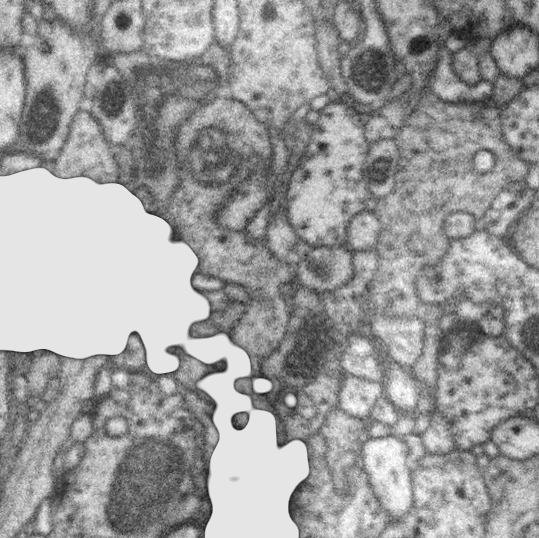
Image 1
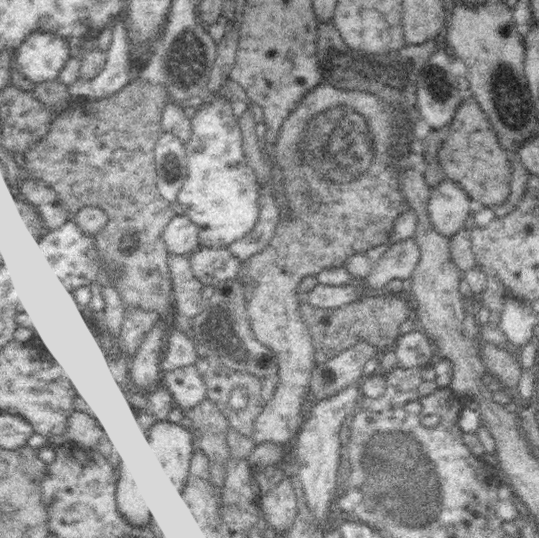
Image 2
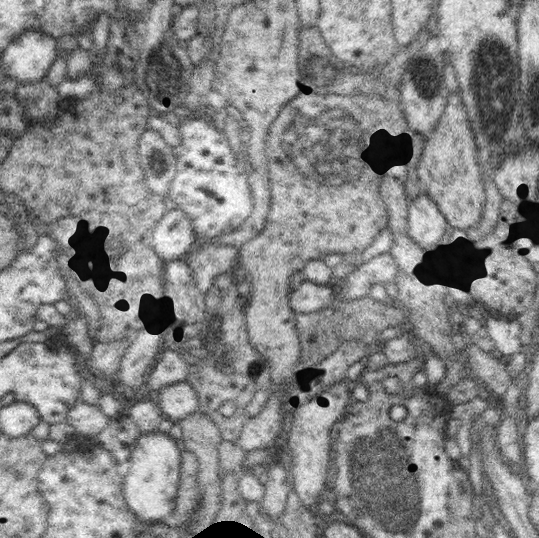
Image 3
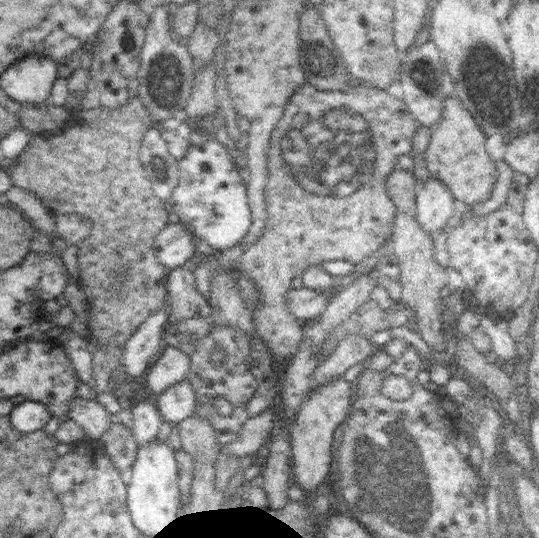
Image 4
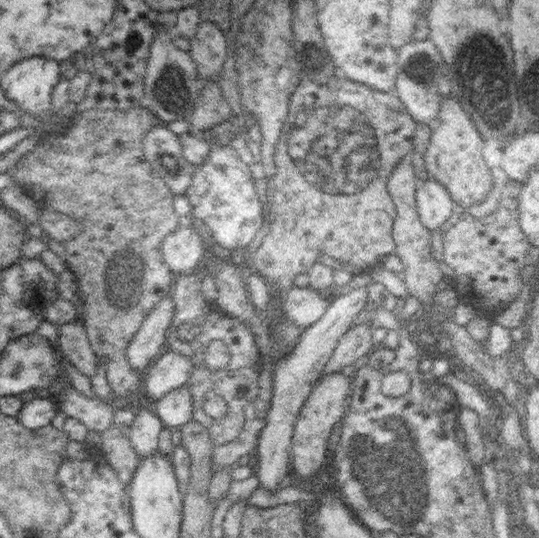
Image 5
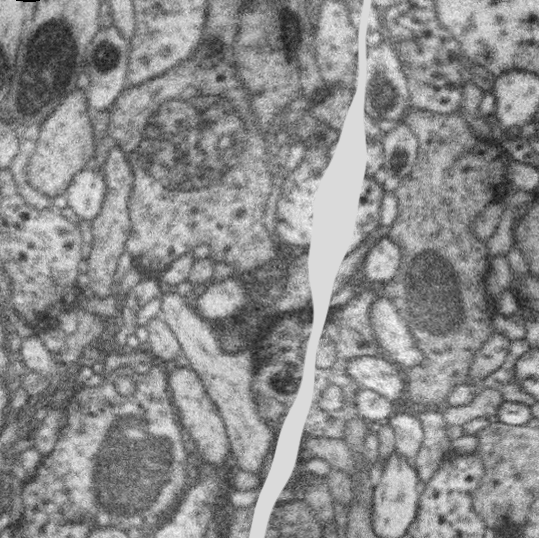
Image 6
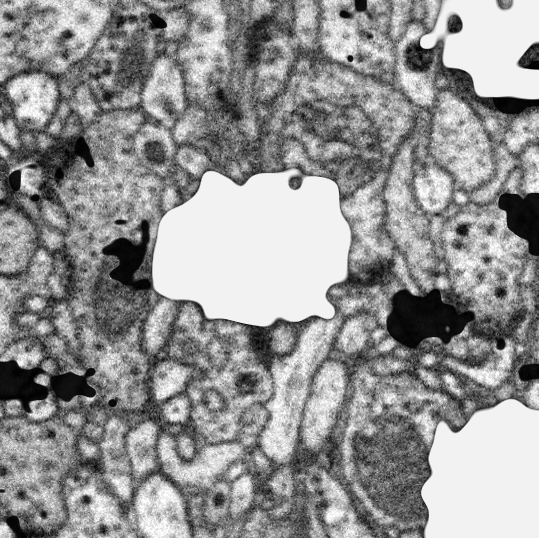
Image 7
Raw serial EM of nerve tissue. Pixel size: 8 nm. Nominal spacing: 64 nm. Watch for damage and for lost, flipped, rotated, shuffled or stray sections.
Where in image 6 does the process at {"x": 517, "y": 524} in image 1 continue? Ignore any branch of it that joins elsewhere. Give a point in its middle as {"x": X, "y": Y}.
{"x": 525, "y": 458}

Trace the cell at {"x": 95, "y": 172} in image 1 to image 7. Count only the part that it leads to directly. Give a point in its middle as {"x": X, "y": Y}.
{"x": 459, "y": 142}

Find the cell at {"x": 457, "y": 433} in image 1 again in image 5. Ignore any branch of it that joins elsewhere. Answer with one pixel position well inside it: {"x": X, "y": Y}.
{"x": 31, "y": 362}

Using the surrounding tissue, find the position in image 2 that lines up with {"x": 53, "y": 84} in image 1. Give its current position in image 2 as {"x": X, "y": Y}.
{"x": 498, "y": 73}

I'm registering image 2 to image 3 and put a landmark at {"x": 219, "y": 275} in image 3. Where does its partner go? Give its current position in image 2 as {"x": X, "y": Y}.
{"x": 225, "y": 275}

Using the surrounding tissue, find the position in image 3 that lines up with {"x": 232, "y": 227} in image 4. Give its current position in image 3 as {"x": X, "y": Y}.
{"x": 233, "y": 212}

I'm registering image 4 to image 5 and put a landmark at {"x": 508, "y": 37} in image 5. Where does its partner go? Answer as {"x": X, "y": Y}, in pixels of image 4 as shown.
{"x": 505, "y": 36}

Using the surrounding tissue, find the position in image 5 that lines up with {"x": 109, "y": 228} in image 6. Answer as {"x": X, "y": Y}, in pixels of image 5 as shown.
{"x": 411, "y": 231}

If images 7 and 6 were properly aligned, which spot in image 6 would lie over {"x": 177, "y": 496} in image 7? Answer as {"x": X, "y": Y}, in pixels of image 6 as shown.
{"x": 380, "y": 487}

